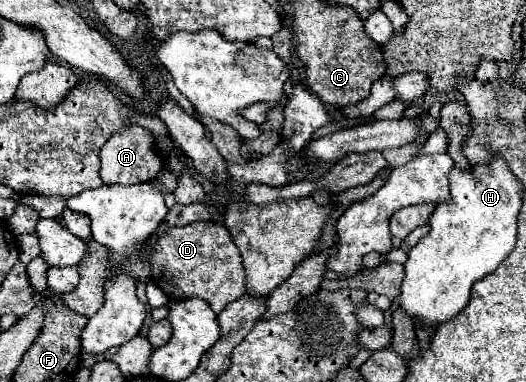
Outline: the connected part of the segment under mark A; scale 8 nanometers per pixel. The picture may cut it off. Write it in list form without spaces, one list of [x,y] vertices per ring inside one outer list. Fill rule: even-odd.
[[[130,125],[130,127],[124,127],[122,131],[114,133],[100,149],[100,161],[102,161],[100,179],[106,185],[146,183],[146,181],[152,181],[158,175],[158,171],[162,169],[162,161],[154,153],[154,135],[138,125]]]

